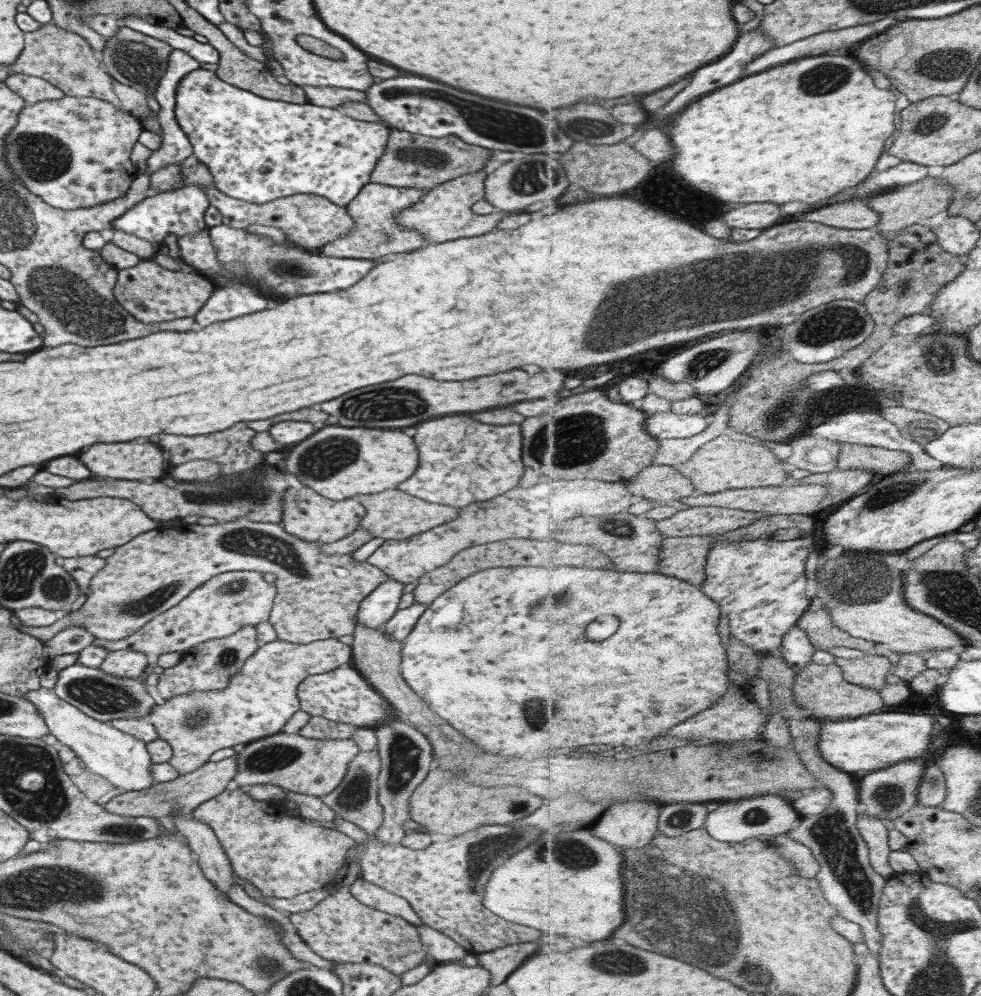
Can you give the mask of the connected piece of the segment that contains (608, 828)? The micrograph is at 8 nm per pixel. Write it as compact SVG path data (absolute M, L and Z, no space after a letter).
M647 797L644 801L613 802L603 811L598 822L590 828L593 828L593 834L597 834L597 838L603 838L622 850L627 848L641 849L648 846L659 832L659 812L661 811L661 803L657 799Z

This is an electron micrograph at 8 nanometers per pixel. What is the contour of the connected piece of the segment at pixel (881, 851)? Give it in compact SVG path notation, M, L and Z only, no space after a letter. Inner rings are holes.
M860 811L858 829L868 842L871 863L877 872L889 880L896 875L896 870L889 862L890 854L894 851L890 845L891 826L882 819L873 818Z

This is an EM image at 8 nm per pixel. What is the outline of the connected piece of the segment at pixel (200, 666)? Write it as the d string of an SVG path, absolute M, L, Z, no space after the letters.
M245 626L229 637L214 638L195 646L185 654L182 654L182 661L176 666L163 669L163 673L159 674L156 690L157 694L164 700L173 696L181 696L181 694L195 694L211 692L211 690L223 690L229 682L229 678L233 678L233 674L238 673L241 665L255 650L259 648L257 645L256 631L252 626Z

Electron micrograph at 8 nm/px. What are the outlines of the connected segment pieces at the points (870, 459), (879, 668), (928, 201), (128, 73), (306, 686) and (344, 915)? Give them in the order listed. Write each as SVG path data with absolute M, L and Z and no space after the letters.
M844 443L838 468L841 470L859 468L887 477L901 470L908 470L911 462L913 460L909 453L900 450L889 450L872 444L867 446Z
M868 652L859 659L836 658L836 664L844 670L848 682L881 690L887 685L887 674L892 670L891 660Z
M929 176L918 183L875 194L875 196L868 199L868 202L871 210L882 214L882 219L875 228L879 229L884 234L884 237L887 236L888 240L891 241L893 237L898 236L899 232L910 226L945 215L953 202L951 200L953 196L954 190L951 185L948 185L939 177L933 178L933 176Z
M121 25L113 36L106 39L101 51L101 60L111 78L132 86L135 90L141 91L141 94L146 95L156 88L171 51L172 48L166 42Z
M342 664L329 672L306 677L297 686L299 708L310 717L323 717L354 727L373 728L393 717L390 703L373 690L354 667Z
M339 887L313 908L287 917L302 941L327 961L376 964L396 975L423 963L434 964L420 943L415 925L357 902L348 887Z

